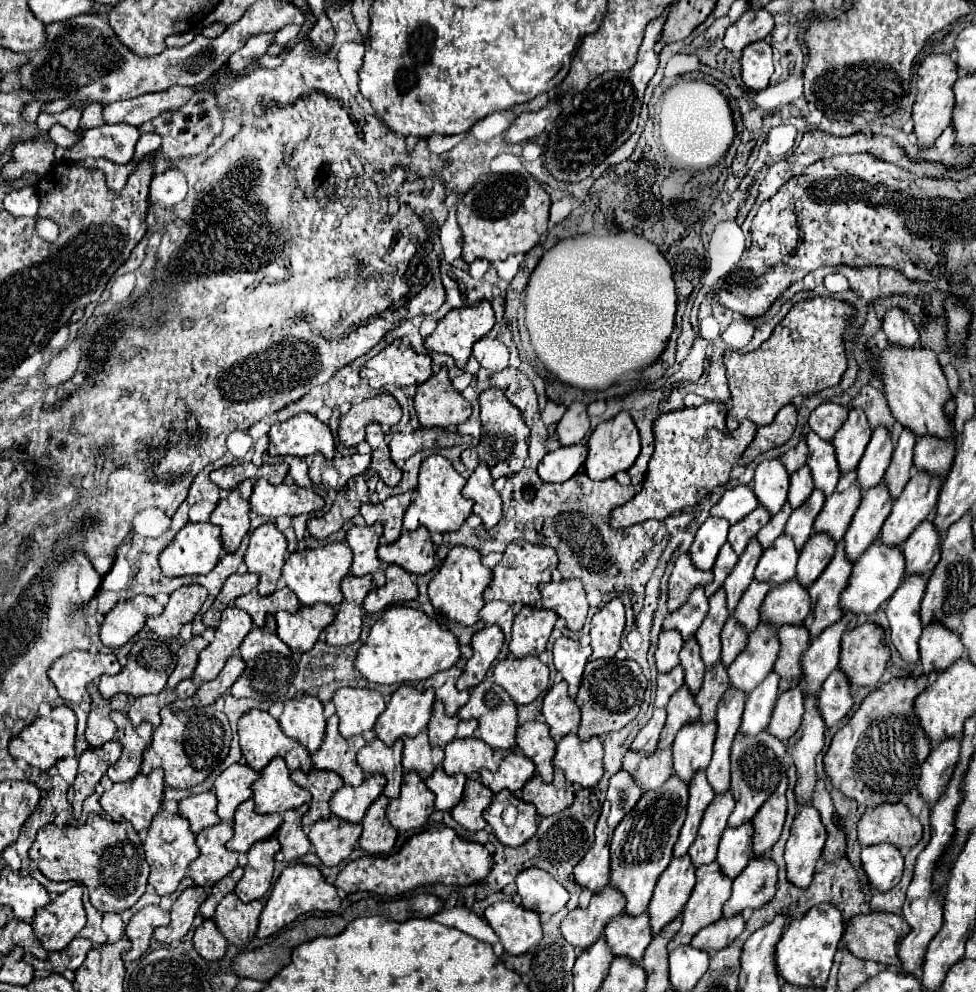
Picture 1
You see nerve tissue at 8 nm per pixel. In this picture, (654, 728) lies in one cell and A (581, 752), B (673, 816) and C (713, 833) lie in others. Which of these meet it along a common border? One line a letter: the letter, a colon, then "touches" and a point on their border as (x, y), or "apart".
A: apart
B: apart
C: apart

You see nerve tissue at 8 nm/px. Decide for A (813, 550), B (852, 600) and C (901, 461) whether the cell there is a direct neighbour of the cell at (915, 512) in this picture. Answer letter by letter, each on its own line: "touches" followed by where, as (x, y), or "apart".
A: apart
B: touches (889, 546)
C: touches (904, 486)

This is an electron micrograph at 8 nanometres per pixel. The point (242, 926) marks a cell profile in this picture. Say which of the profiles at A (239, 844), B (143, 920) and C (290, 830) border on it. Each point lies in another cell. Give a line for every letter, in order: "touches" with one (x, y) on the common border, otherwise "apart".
A: apart
B: apart
C: apart

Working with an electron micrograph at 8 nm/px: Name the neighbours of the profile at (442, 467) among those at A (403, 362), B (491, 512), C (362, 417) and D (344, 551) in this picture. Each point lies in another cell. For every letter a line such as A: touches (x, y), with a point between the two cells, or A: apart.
A: apart
B: touches (466, 496)
C: apart
D: apart

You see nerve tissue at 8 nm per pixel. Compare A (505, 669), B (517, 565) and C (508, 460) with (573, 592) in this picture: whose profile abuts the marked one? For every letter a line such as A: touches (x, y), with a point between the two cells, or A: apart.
A: apart
B: touches (539, 590)
C: apart

